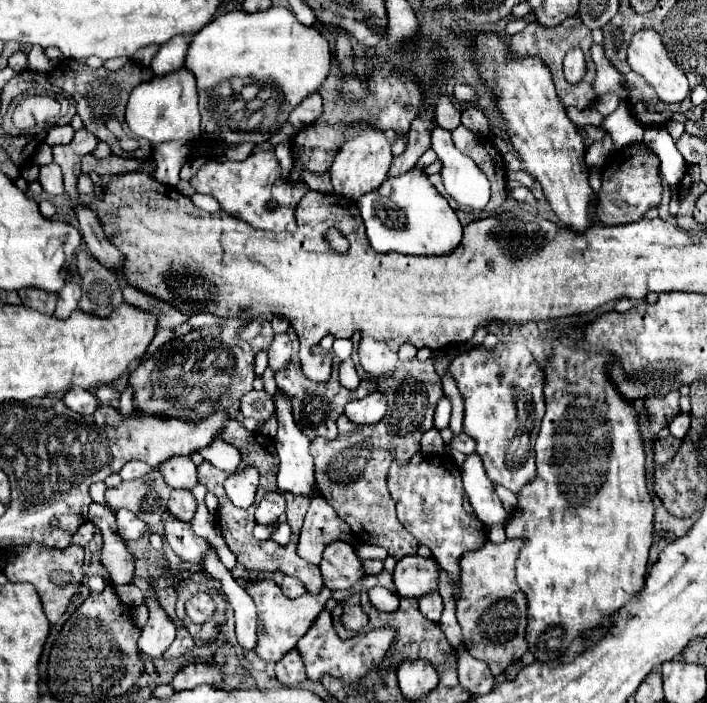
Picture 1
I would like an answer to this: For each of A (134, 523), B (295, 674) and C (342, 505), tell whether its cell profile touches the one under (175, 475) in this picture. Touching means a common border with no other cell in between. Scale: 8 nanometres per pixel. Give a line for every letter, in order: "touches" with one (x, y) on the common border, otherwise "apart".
A: apart
B: apart
C: apart

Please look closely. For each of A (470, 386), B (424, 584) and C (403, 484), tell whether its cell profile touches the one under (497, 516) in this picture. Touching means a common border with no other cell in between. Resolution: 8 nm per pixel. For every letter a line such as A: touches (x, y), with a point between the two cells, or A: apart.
A: touches (484, 468)
B: apart
C: touches (461, 479)

